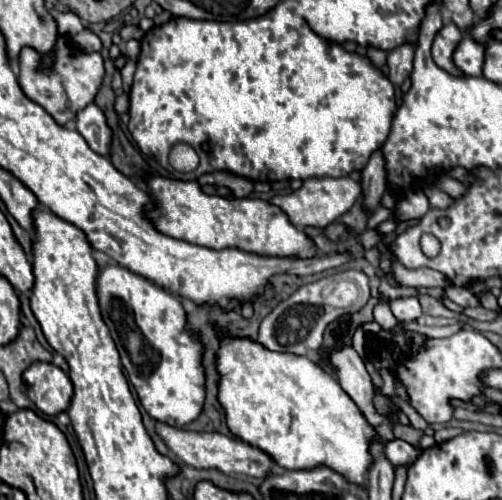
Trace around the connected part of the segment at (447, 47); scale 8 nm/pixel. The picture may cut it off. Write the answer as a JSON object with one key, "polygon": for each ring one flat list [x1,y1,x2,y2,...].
{"polygon":[[455,24,443,26,441,32,435,36,433,50,431,50,435,64,453,76,463,76,463,72,453,64,453,52,455,52,457,44,461,42,461,38,463,38,463,34]]}

